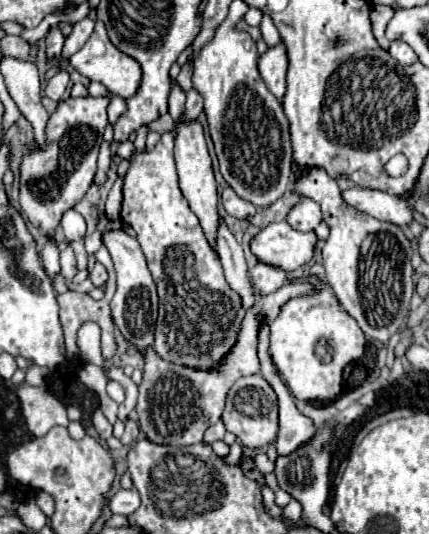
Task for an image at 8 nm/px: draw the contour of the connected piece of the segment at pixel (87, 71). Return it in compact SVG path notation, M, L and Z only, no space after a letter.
M98 18L96 20L96 28L92 32L92 36L88 38L88 42L84 44L82 50L78 50L72 58L70 58L70 64L86 78L90 80L98 80L102 82L108 92L112 92L114 96L120 96L124 100L128 100L128 96L134 96L136 94L136 88L140 88L140 76L142 76L142 68L140 64L136 64L136 60L132 60L132 56L124 56L124 52L120 52L110 40L108 40L108 34L106 34L106 28L104 28L104 22Z

